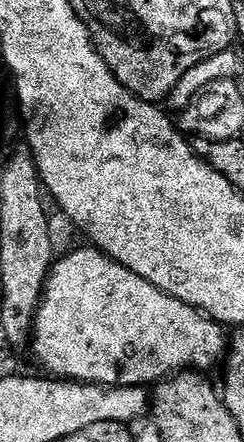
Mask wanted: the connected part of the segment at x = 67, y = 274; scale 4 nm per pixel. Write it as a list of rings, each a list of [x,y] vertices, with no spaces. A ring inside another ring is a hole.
[[[84,246],[69,252],[65,257],[54,263],[53,269],[45,283],[45,293],[41,296],[40,310],[37,312],[34,324],[33,347],[35,356],[41,362],[40,371],[58,380],[76,380],[79,384],[103,384],[106,388],[136,388],[138,386],[153,386],[158,382],[177,375],[182,370],[209,370],[205,368],[218,367],[219,361],[227,352],[227,332],[216,320],[209,319],[204,312],[185,304],[179,298],[168,296],[151,282],[139,278],[130,268],[123,267],[118,260],[112,260],[100,248]]]

